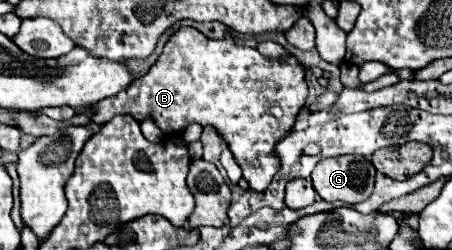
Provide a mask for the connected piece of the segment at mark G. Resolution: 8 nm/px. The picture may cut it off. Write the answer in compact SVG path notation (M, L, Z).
M334 156L320 160L310 178L322 200L352 206L372 194L374 174L372 162L364 156Z

